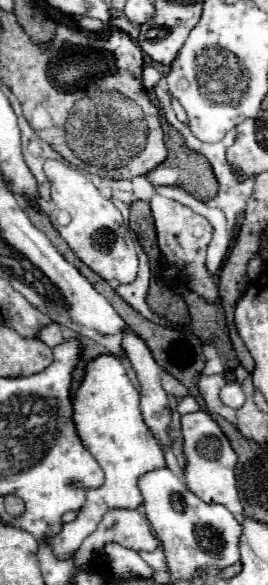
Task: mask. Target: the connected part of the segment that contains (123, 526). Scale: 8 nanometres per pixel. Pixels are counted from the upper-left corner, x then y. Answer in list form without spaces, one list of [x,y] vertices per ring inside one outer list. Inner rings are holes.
[[[116,508],[104,514],[98,528],[82,542],[78,554],[74,558],[76,566],[84,566],[94,554],[102,550],[102,546],[116,542],[130,550],[154,550],[158,540],[152,536],[148,520],[138,510]]]

